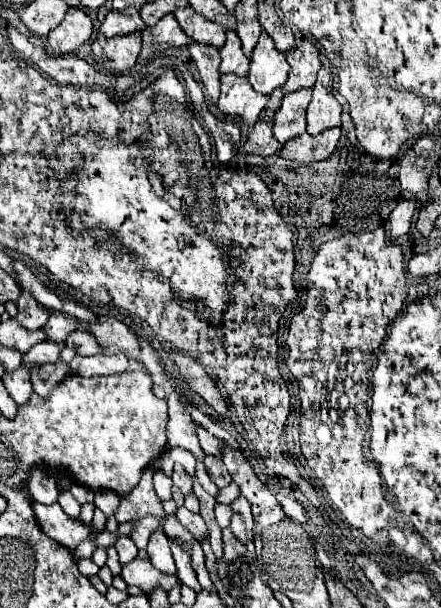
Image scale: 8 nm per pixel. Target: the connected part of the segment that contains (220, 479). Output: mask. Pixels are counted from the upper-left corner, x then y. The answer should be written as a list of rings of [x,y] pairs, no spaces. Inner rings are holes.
[[[205,457],[205,469],[211,480],[217,487],[225,487],[231,483],[231,477],[227,475],[227,469],[223,467],[223,461],[217,457]]]

